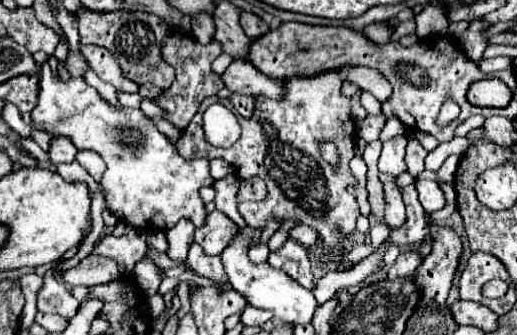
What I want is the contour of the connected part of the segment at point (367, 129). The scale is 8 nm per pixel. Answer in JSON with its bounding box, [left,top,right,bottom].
[356,112,386,142]

